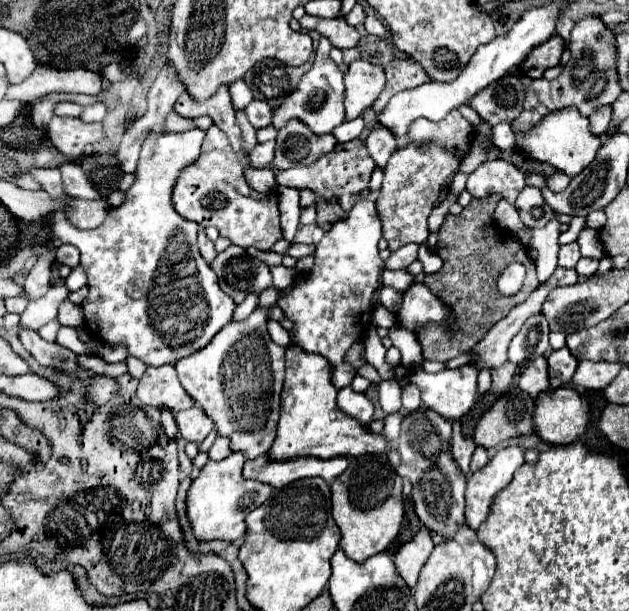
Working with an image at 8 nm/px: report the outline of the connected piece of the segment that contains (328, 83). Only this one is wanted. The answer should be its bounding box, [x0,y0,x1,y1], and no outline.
[270,37,344,135]

